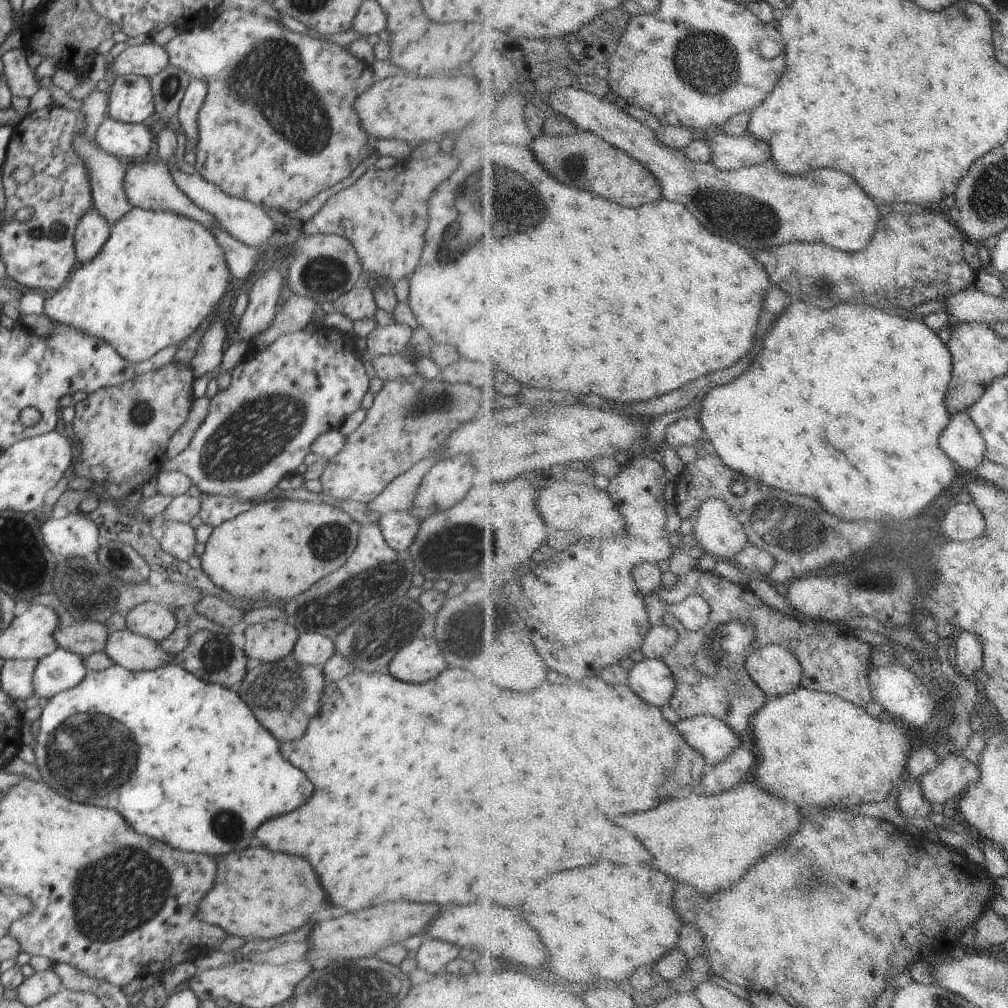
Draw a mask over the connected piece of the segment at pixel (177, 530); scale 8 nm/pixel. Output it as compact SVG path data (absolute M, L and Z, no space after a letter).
M164 521L163 537L159 544L175 559L188 561L188 558L194 554L196 543L195 529L189 523Z

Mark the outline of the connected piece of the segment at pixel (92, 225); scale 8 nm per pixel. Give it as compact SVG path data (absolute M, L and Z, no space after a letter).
M90 207L90 210L78 220L74 235L74 254L76 262L88 264L98 256L102 246L110 236L111 226L108 220L96 210Z

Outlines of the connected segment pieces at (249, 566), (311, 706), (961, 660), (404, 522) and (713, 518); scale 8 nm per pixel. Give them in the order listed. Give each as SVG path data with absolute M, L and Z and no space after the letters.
M268 501L217 526L200 557L202 571L233 598L252 598L258 604L296 598L312 584L342 568L358 546L360 523L338 503Z
M290 654L282 660L261 663L260 666L258 662L250 662L250 670L240 682L240 695L266 730L276 734L274 738L294 740L294 736L300 738L304 734L308 720L318 714L327 684L328 679L323 676L322 668L300 665Z
M964 630L954 637L954 645L958 670L968 680L976 682L976 672L980 670L983 662L982 650L984 650L984 646L982 646L982 640L978 638L976 632Z
M408 511L384 513L376 522L382 529L386 544L400 554L409 550L420 530L420 521Z
M707 497L694 521L692 540L713 557L734 563L750 544L745 523L722 497Z

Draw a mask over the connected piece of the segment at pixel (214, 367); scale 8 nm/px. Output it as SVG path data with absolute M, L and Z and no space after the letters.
M220 318L208 319L211 323L206 332L202 334L196 355L191 361L194 380L201 378L209 372L218 372L221 369L224 340L226 340L226 326Z

